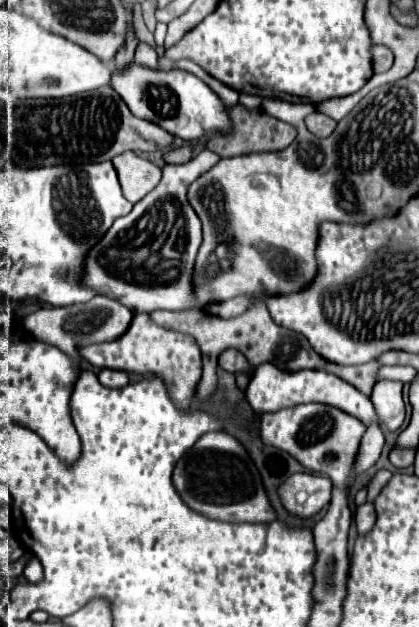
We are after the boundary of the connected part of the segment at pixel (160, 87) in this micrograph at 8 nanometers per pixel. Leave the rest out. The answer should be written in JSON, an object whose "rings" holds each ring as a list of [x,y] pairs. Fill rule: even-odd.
{"rings":[[[131,62],[121,72],[113,72],[111,88],[123,98],[123,102],[137,118],[155,122],[169,134],[179,136],[183,140],[231,130],[225,104],[219,100],[219,96],[215,96],[215,92],[211,92],[211,88],[203,80],[185,70],[153,70]]]}

